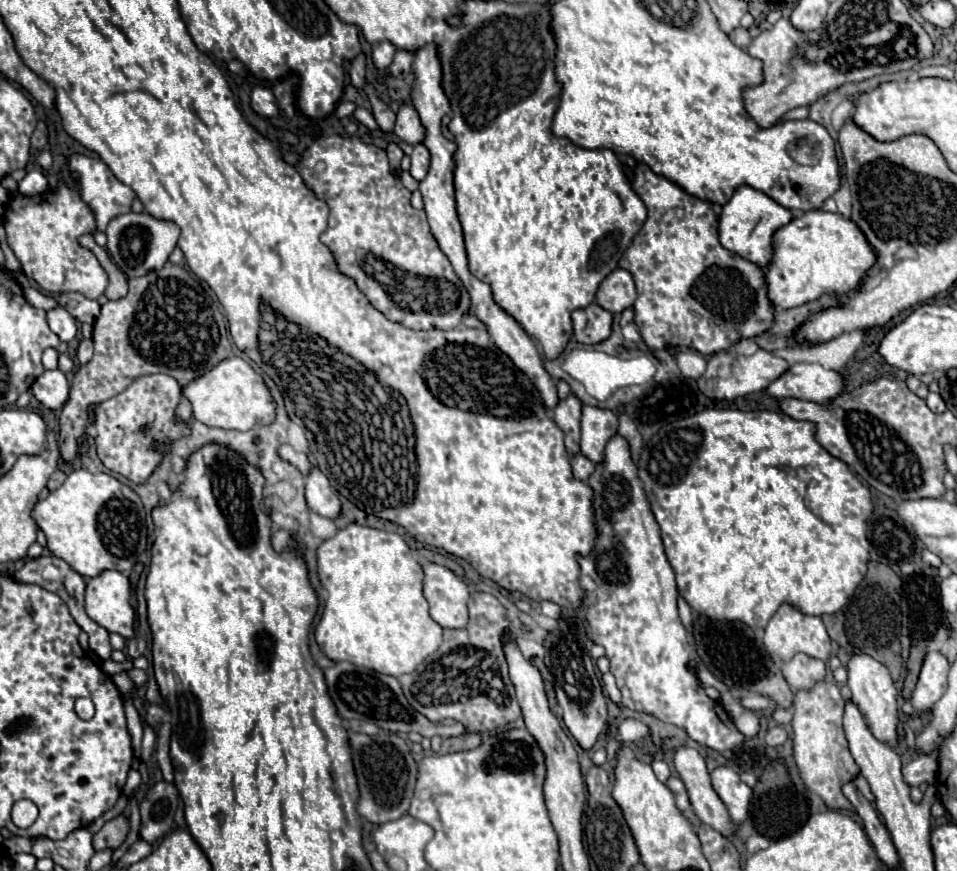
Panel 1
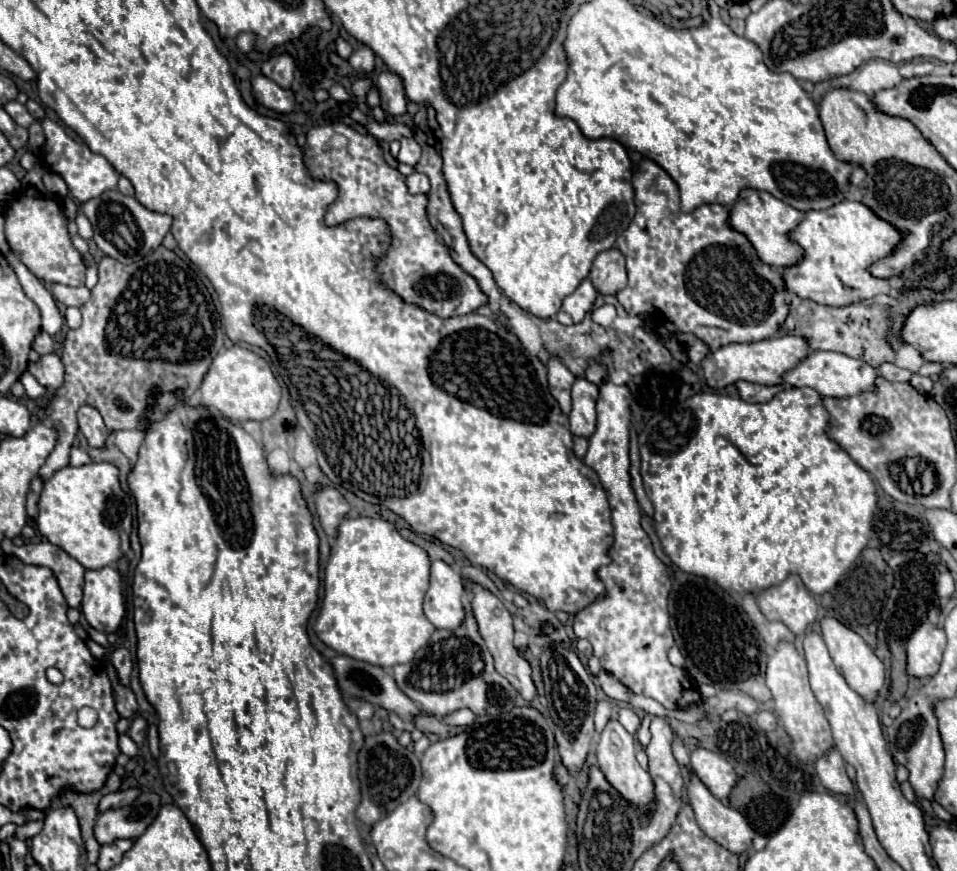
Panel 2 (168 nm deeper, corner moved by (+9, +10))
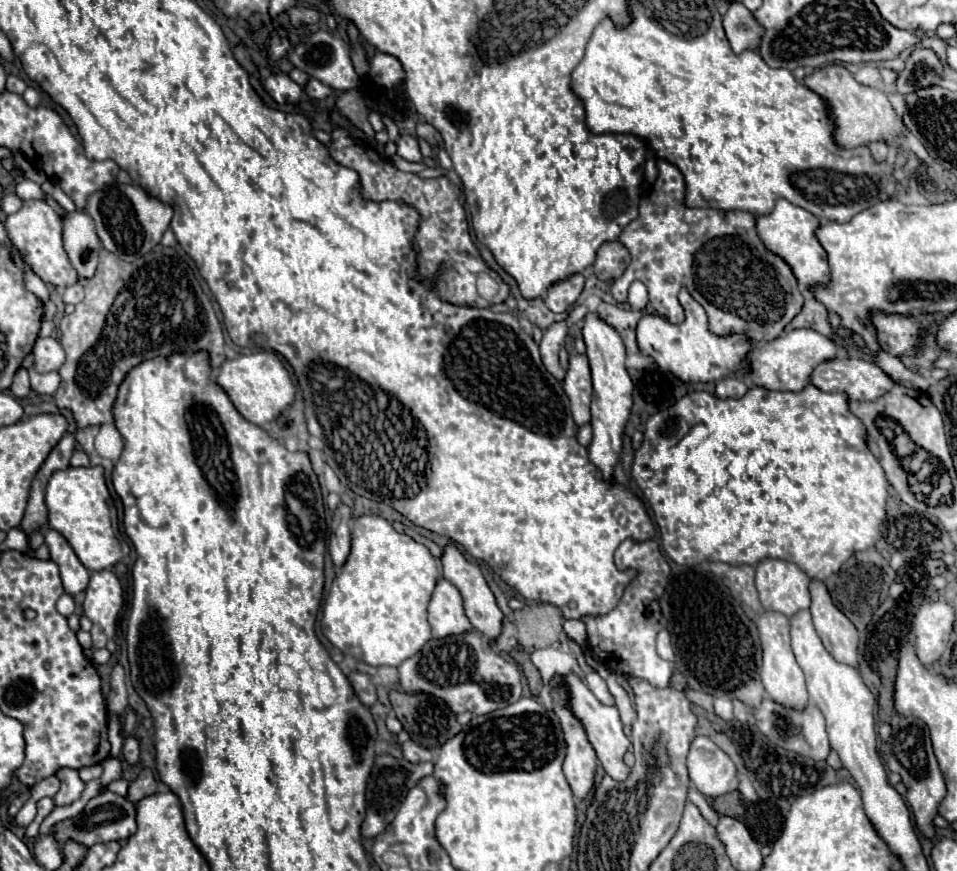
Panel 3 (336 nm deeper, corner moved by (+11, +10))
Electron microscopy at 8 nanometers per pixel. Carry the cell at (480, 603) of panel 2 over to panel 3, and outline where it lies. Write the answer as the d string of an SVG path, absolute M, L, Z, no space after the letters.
M447 544L447 546L443 548L441 564L443 564L443 578L449 580L453 586L457 586L457 590L461 592L463 602L465 602L465 614L467 614L467 618L471 620L471 624L473 624L479 632L483 632L485 638L489 638L489 640L497 638L499 632L501 632L503 612L497 608L495 596L493 596L493 592L489 590L489 586L487 586L487 582L485 582L481 570L479 570L479 566L473 564L473 562L469 562L469 560L463 556L463 552L461 552L455 544Z

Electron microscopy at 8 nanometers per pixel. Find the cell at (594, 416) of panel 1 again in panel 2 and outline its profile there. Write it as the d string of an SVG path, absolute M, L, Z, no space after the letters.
M577 378L573 384L573 410L569 414L569 426L573 436L589 438L597 426L597 398L599 388L585 378Z

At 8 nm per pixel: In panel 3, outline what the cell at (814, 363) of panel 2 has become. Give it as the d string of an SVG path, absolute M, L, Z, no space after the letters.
M841 354L835 360L819 364L813 370L811 384L823 392L845 392L851 400L871 402L885 396L895 382L871 360Z

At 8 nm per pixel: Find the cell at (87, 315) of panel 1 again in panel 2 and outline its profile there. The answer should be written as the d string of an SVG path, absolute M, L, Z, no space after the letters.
M51 284L49 292L53 294L53 298L65 306L83 306L89 300L89 290L87 288L67 288L63 284Z

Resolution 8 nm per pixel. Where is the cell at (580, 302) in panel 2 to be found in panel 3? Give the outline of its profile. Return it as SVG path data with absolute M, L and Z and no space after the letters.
M573 274L561 282L555 282L547 288L543 300L553 312L567 312L571 304L577 300L577 296L583 290L583 274Z

